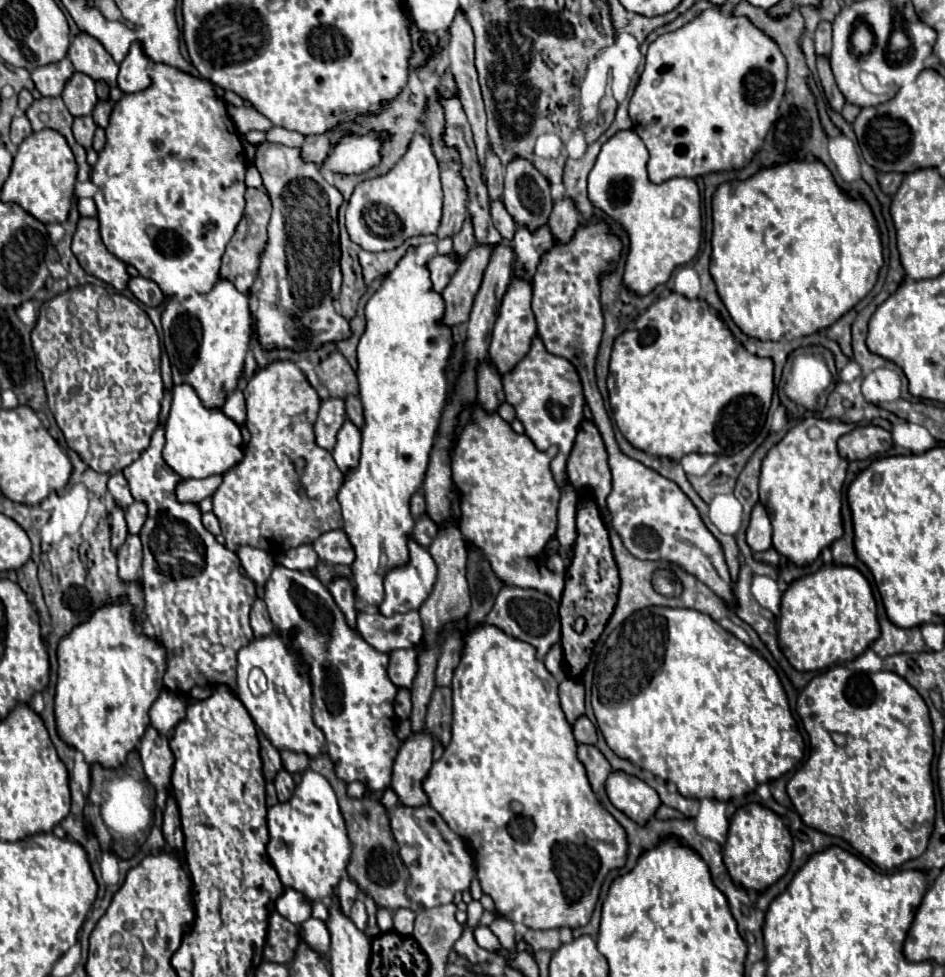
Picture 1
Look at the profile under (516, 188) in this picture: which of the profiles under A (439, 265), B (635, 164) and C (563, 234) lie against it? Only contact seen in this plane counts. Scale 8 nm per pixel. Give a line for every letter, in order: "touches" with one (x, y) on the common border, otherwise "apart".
A: apart
B: apart
C: touches (550, 213)

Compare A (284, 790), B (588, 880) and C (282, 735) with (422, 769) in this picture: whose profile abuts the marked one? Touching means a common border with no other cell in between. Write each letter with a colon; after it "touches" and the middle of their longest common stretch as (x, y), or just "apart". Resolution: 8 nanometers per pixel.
A: apart
B: touches (422, 784)
C: apart

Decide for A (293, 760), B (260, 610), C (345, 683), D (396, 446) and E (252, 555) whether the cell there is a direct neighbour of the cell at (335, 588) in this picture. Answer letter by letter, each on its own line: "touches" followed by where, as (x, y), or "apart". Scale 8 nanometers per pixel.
A: apart
B: apart
C: touches (340, 610)
D: touches (354, 591)
E: apart

